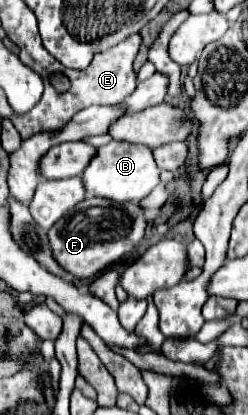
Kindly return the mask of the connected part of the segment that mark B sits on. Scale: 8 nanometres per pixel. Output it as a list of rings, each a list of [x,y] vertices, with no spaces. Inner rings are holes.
[[[112,141],[96,149],[96,157],[92,157],[92,161],[82,173],[82,181],[84,181],[86,195],[104,197],[116,203],[126,203],[126,201],[140,201],[146,195],[150,195],[150,191],[160,183],[158,175],[160,169],[154,163],[150,147]]]

